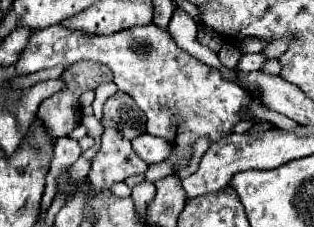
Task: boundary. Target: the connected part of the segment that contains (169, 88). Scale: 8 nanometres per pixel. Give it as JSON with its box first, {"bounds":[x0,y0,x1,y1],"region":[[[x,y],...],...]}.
{"bounds":[16,23,298,171],"region":[[[154,23],[146,25],[146,27],[134,27],[134,29],[122,29],[118,33],[112,35],[90,35],[84,31],[74,31],[74,29],[66,29],[64,25],[52,25],[44,31],[36,31],[30,37],[28,49],[24,49],[24,53],[20,55],[20,59],[16,61],[16,69],[20,75],[28,75],[28,73],[36,73],[40,69],[48,69],[48,67],[56,67],[56,65],[72,65],[76,61],[98,61],[108,65],[114,71],[114,83],[118,85],[120,91],[128,93],[136,105],[146,113],[146,131],[150,135],[158,135],[162,139],[166,139],[172,147],[170,155],[166,157],[166,161],[170,161],[174,165],[174,171],[180,171],[184,167],[188,167],[190,157],[192,157],[192,149],[196,145],[196,141],[200,137],[210,139],[210,143],[228,137],[234,129],[234,125],[238,121],[244,121],[246,117],[242,115],[244,109],[248,109],[248,113],[256,119],[256,121],[270,121],[276,127],[282,129],[295,129],[298,123],[292,123],[288,117],[270,111],[268,107],[264,107],[260,101],[252,99],[242,87],[238,87],[236,83],[226,81],[218,69],[204,65],[202,61],[198,61],[196,57],[192,57],[190,53],[186,53],[184,49],[180,49],[176,45],[176,41],[172,39],[168,29],[162,29]]]}

